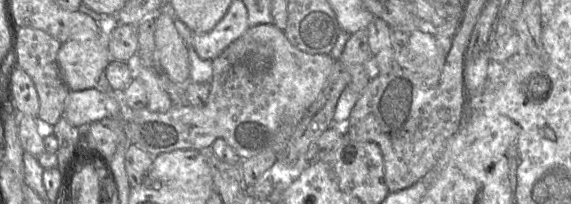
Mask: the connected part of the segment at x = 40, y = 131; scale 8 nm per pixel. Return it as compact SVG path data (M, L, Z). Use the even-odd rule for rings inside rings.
M17 112L17 129L21 147L24 152L38 157L45 152L43 139L52 133L52 128L29 115Z

